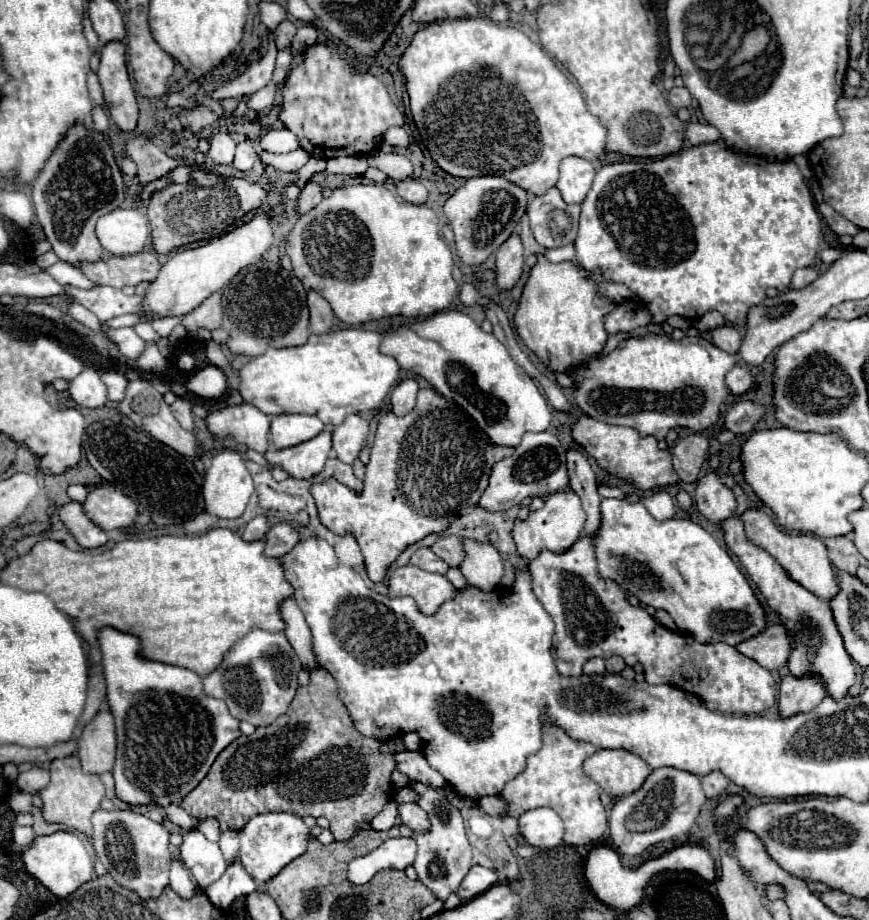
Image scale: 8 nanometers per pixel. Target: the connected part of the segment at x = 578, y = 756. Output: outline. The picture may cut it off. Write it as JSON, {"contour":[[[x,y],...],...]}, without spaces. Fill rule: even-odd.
{"contour":[[[556,726],[544,728],[544,744],[540,752],[528,756],[526,770],[510,780],[500,792],[500,798],[504,798],[508,804],[508,810],[502,814],[502,818],[520,818],[532,808],[548,806],[556,810],[564,822],[566,844],[582,846],[600,840],[608,828],[608,814],[600,802],[600,786],[582,770],[582,762],[594,752],[596,748],[592,744],[570,740],[566,732]]]}

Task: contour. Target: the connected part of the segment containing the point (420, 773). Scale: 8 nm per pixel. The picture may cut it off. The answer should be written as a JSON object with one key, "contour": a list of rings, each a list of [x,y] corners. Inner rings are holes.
{"contour":[[[378,738],[378,742],[380,742],[380,752],[384,752],[384,754],[390,752],[396,760],[396,768],[402,774],[406,774],[410,780],[420,780],[434,788],[446,786],[444,776],[440,772],[436,772],[420,752],[410,752],[410,750],[398,752],[394,740],[386,740],[386,738]]]}

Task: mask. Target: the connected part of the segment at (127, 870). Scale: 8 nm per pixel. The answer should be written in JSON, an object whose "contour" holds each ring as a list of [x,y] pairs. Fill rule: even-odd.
{"contour":[[[96,810],[92,814],[92,826],[94,852],[106,866],[108,874],[116,880],[116,884],[136,892],[142,900],[158,898],[168,886],[168,870],[172,862],[168,830],[134,810]]]}

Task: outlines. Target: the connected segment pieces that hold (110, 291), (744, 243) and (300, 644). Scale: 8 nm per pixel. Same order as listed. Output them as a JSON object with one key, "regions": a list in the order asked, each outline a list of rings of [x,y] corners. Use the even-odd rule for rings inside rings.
{"regions":[[[[94,286],[88,290],[88,294],[76,294],[76,298],[102,322],[120,314],[132,314],[140,310],[138,296],[126,296],[120,288],[112,286]]],[[[714,142],[654,162],[602,166],[584,198],[574,246],[582,268],[626,284],[650,308],[656,322],[672,314],[696,320],[716,310],[728,324],[744,328],[748,310],[766,298],[768,288],[788,290],[794,270],[814,264],[820,228],[812,194],[792,160],[768,162],[760,156],[732,152],[724,142]]],[[[286,598],[286,600],[280,602],[280,616],[286,624],[284,634],[290,640],[294,652],[298,654],[302,668],[306,672],[318,670],[320,666],[316,662],[316,654],[314,654],[314,648],[312,648],[312,634],[310,634],[310,628],[306,624],[306,618],[304,618],[304,614],[298,608],[294,598]]]]}

